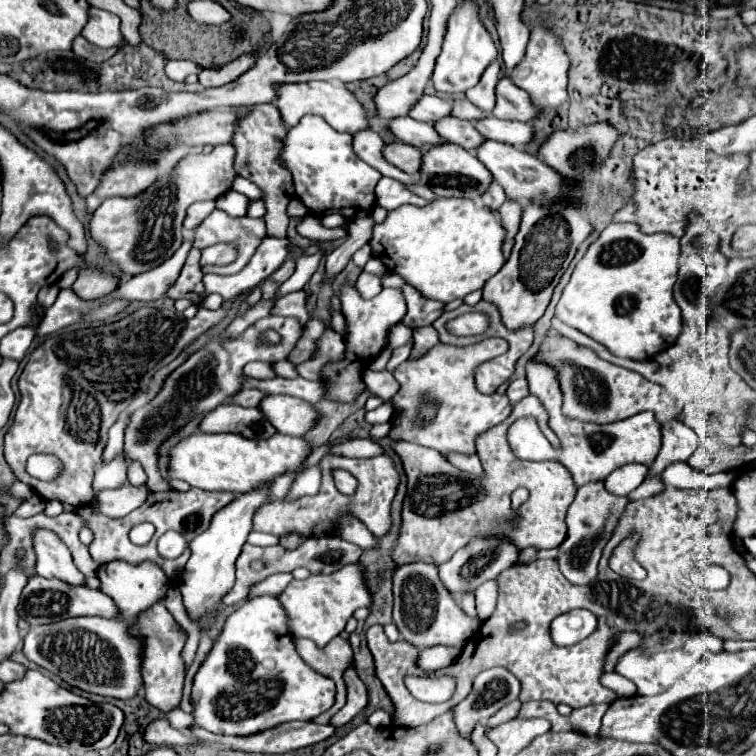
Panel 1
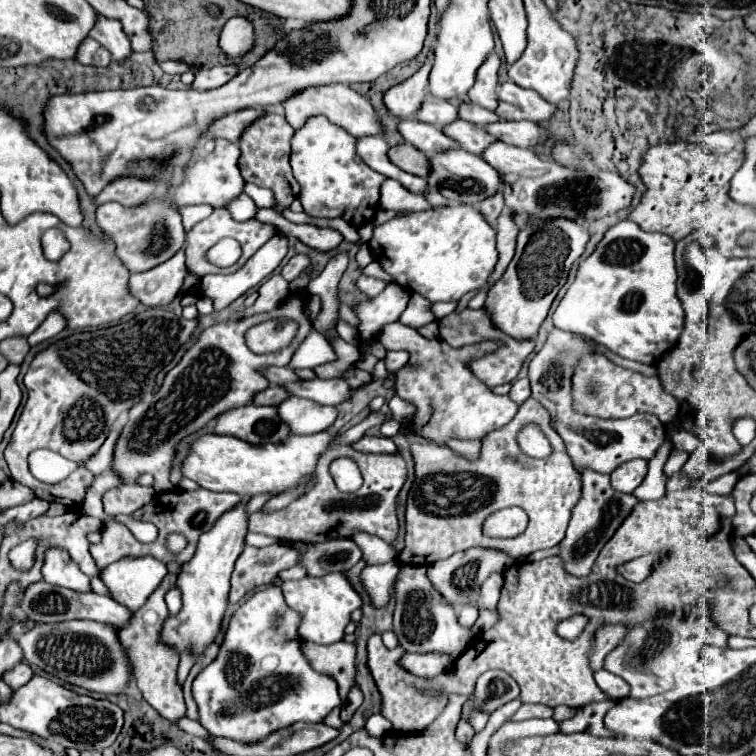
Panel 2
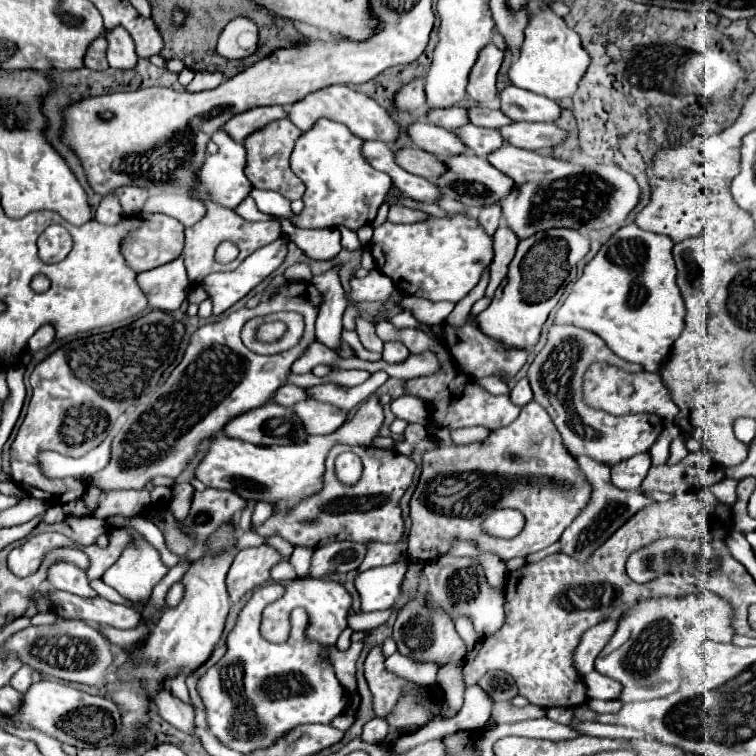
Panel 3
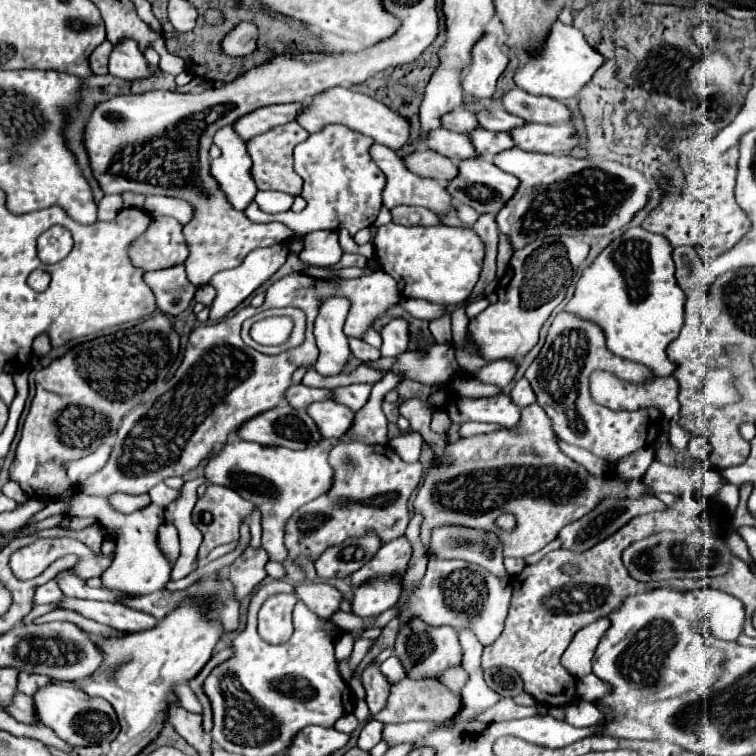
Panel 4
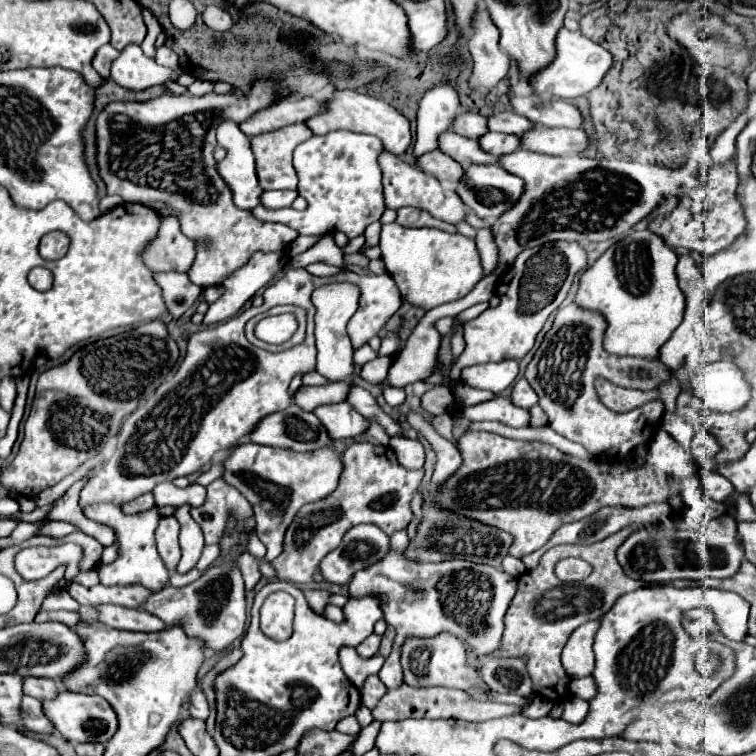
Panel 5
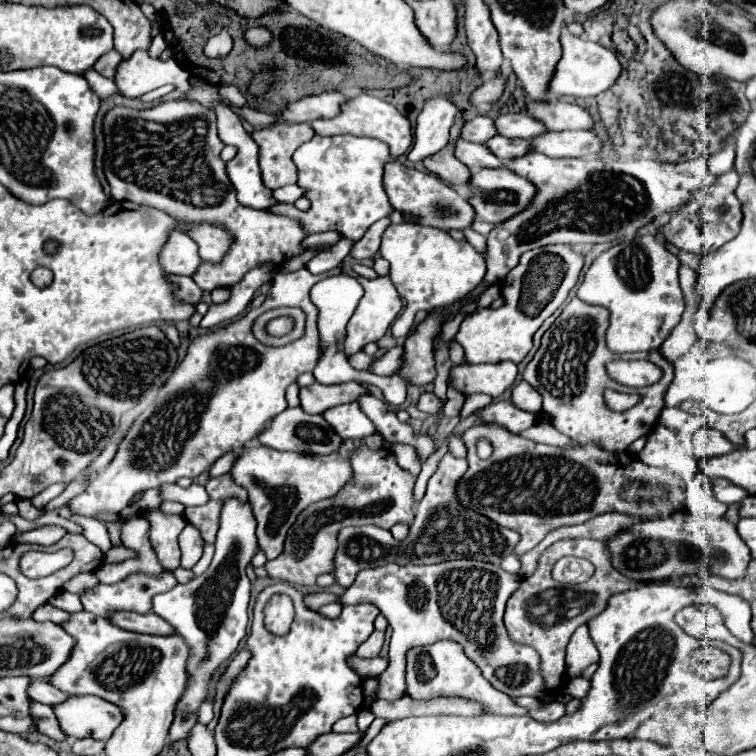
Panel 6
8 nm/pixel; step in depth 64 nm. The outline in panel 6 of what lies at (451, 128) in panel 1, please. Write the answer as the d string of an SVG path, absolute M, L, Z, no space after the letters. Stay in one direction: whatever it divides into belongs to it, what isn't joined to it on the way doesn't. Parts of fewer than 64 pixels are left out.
M492 136L488 142L486 142L486 148L498 156L498 158L504 158L504 160L510 160L510 158L516 158L516 156L522 156L530 150L530 142L528 140L508 140L504 136Z

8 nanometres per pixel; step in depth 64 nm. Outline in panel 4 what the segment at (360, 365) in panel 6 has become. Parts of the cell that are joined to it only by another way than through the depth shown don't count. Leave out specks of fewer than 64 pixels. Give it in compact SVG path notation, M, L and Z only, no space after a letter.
M348 338L350 340L350 350L355 358L361 362L375 361L381 357L380 350L373 348L369 344L358 340L358 338Z

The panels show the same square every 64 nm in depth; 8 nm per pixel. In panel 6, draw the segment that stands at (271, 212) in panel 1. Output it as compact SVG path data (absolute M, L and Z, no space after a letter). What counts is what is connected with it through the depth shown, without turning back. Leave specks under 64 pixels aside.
M278 124L272 128L256 128L254 130L254 142L260 146L260 170L264 186L270 190L296 184L296 166L292 162L294 150L312 138L312 126L310 124Z

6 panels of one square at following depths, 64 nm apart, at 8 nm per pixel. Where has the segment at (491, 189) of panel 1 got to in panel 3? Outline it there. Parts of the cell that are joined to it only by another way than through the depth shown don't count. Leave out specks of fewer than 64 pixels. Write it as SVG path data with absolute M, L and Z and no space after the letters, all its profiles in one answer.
M494 202L490 206L482 206L478 210L478 220L480 224L484 226L484 230L488 234L494 234L494 230L500 226L500 220L502 220L502 208L500 208L500 202Z

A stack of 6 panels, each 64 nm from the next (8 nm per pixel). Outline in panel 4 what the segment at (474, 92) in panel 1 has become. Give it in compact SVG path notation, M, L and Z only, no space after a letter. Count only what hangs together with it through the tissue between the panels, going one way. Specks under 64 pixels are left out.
M486 34L476 50L472 50L472 64L464 78L464 92L476 98L492 98L496 92L496 80L508 64L506 54L498 48L496 36Z

